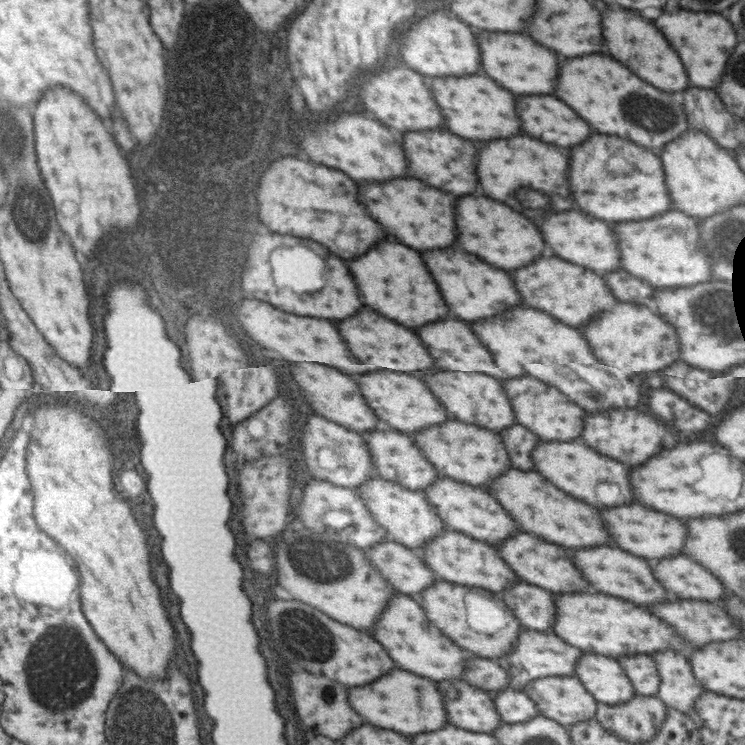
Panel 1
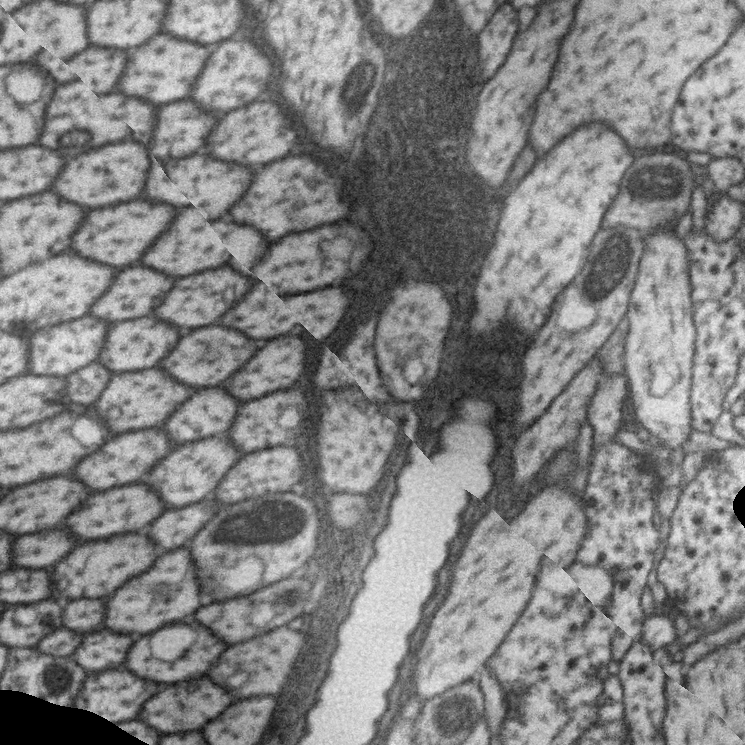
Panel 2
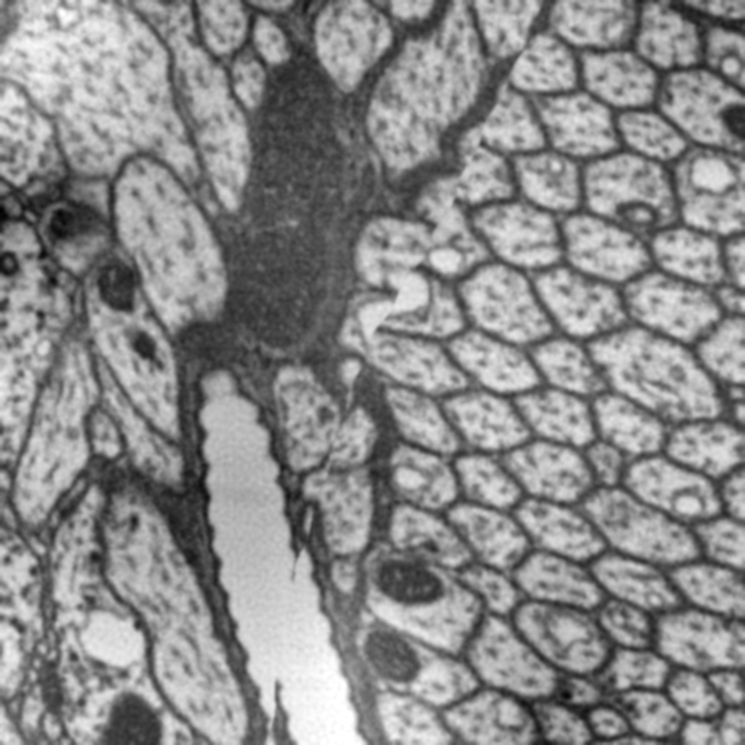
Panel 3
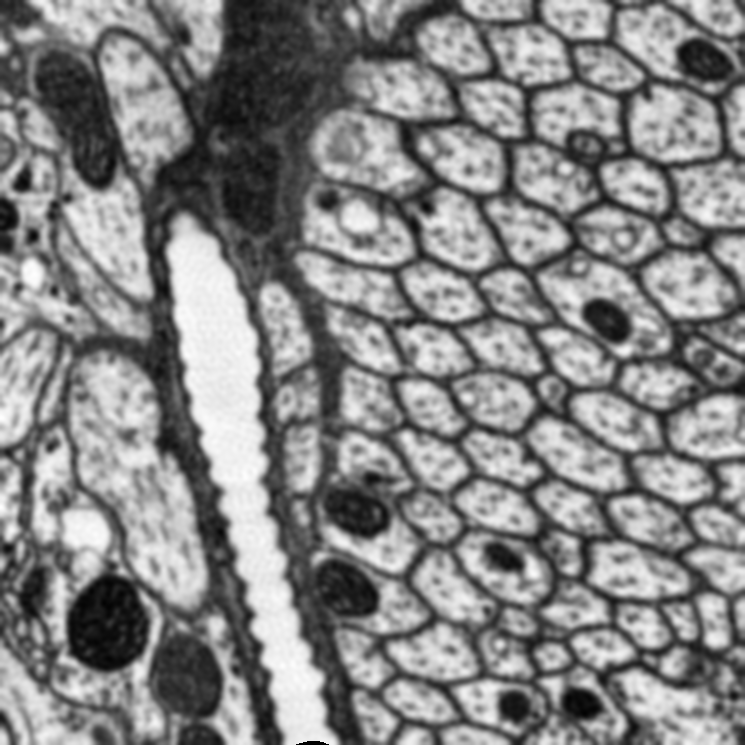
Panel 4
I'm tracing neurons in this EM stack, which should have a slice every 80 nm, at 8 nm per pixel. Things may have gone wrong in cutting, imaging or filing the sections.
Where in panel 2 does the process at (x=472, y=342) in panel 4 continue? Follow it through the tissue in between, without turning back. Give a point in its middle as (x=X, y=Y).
(x=142, y=344)

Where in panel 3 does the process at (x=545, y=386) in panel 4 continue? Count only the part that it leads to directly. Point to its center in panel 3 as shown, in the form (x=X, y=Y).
(x=606, y=461)

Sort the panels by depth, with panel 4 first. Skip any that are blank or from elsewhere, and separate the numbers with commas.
4, 1, 3, 2

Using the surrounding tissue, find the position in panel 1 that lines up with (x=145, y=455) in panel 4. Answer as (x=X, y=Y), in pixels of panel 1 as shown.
(x=101, y=500)

